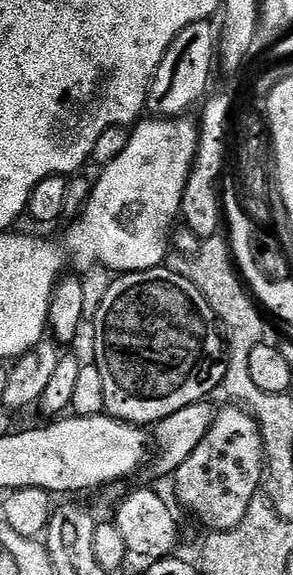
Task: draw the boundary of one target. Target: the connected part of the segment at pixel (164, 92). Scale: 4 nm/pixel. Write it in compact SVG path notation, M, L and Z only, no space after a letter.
M206 19L194 21L194 25L186 25L186 29L182 29L174 41L170 41L170 49L166 49L166 57L162 57L148 90L146 111L149 116L179 119L187 116L188 110L192 106L195 108L209 94L212 66L218 63L218 31L212 25Z

